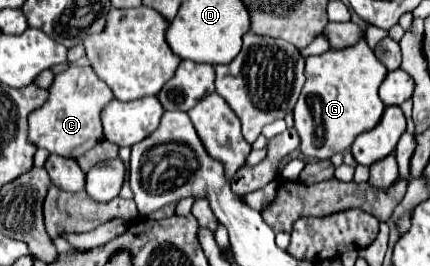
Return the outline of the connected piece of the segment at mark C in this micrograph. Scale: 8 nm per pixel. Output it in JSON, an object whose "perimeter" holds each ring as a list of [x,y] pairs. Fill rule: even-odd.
{"perimeter":[[[68,66],[68,70],[54,76],[52,88],[48,88],[48,100],[30,112],[28,140],[38,148],[46,148],[52,154],[78,158],[102,140],[100,110],[112,100],[112,90],[94,74],[90,66]]]}

